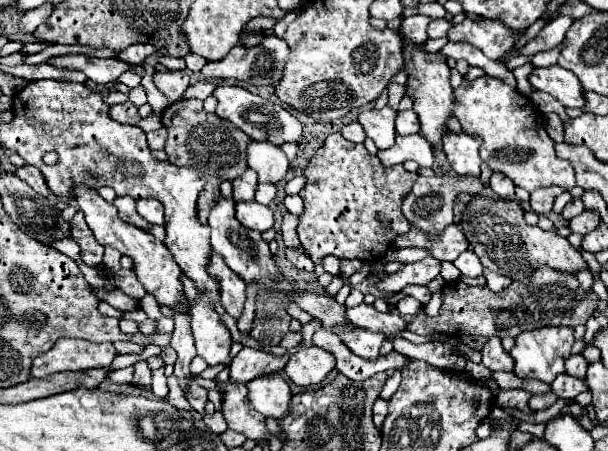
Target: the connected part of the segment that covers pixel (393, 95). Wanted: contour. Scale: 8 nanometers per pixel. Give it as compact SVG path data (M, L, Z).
M388 84L388 106L392 108L392 110L398 110L398 104L400 104L400 100L402 100L402 96L404 96L404 86L400 86L400 84Z

